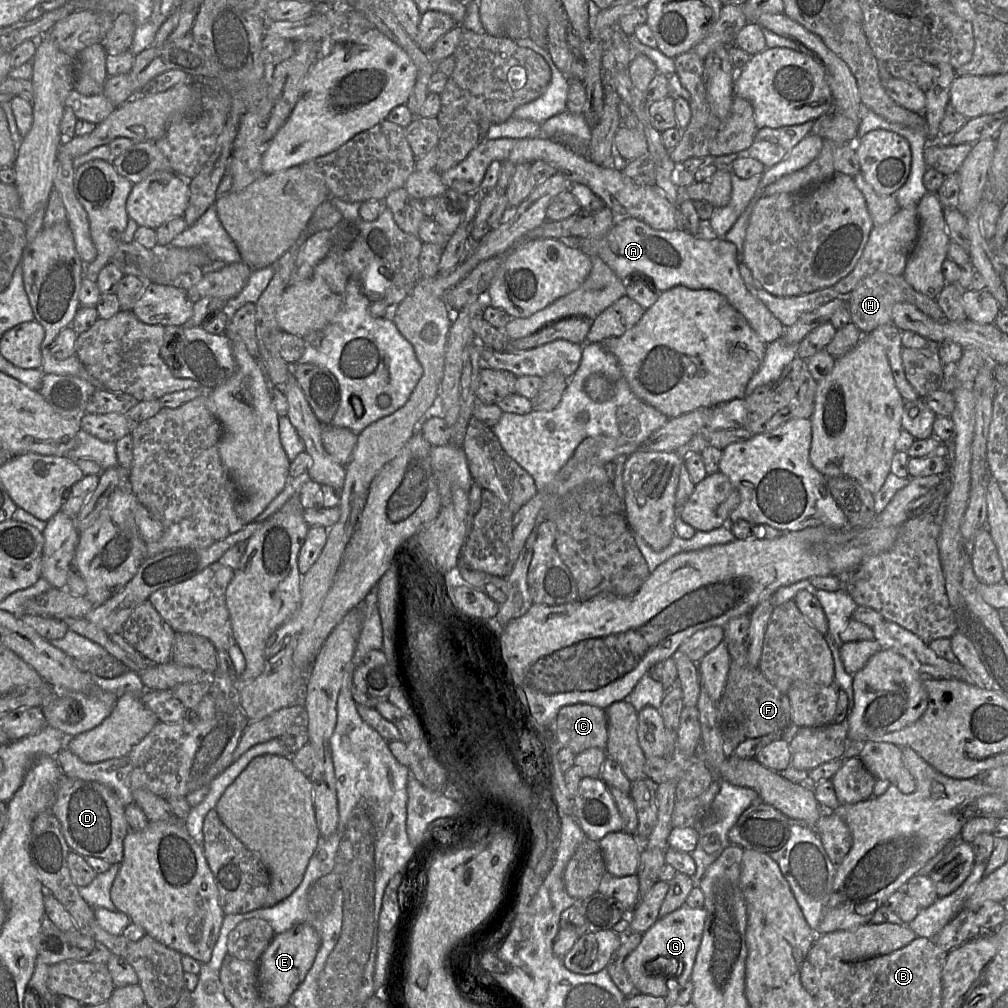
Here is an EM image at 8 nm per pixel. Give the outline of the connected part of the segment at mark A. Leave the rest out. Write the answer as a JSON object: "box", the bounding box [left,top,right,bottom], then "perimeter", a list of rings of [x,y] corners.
{"box":[579,217,786,345],"perimeter":[[[626,217],[617,218],[611,230],[601,239],[581,238],[579,249],[591,258],[602,259],[625,282],[638,276],[649,280],[658,292],[681,285],[720,293],[744,316],[766,345],[784,334],[786,327],[746,288],[738,269],[736,246],[723,238],[692,235],[685,229],[658,230],[636,218]]]}

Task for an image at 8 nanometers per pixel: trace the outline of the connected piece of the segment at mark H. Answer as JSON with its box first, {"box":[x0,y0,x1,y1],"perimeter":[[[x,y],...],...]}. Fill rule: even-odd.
{"box":[848,272,945,334],"perimeter":[[[875,272],[865,277],[848,295],[848,309],[851,322],[864,334],[878,326],[892,324],[892,309],[895,304],[906,302],[934,320],[945,320],[943,311],[935,299],[930,298],[909,285],[903,275]]]}

